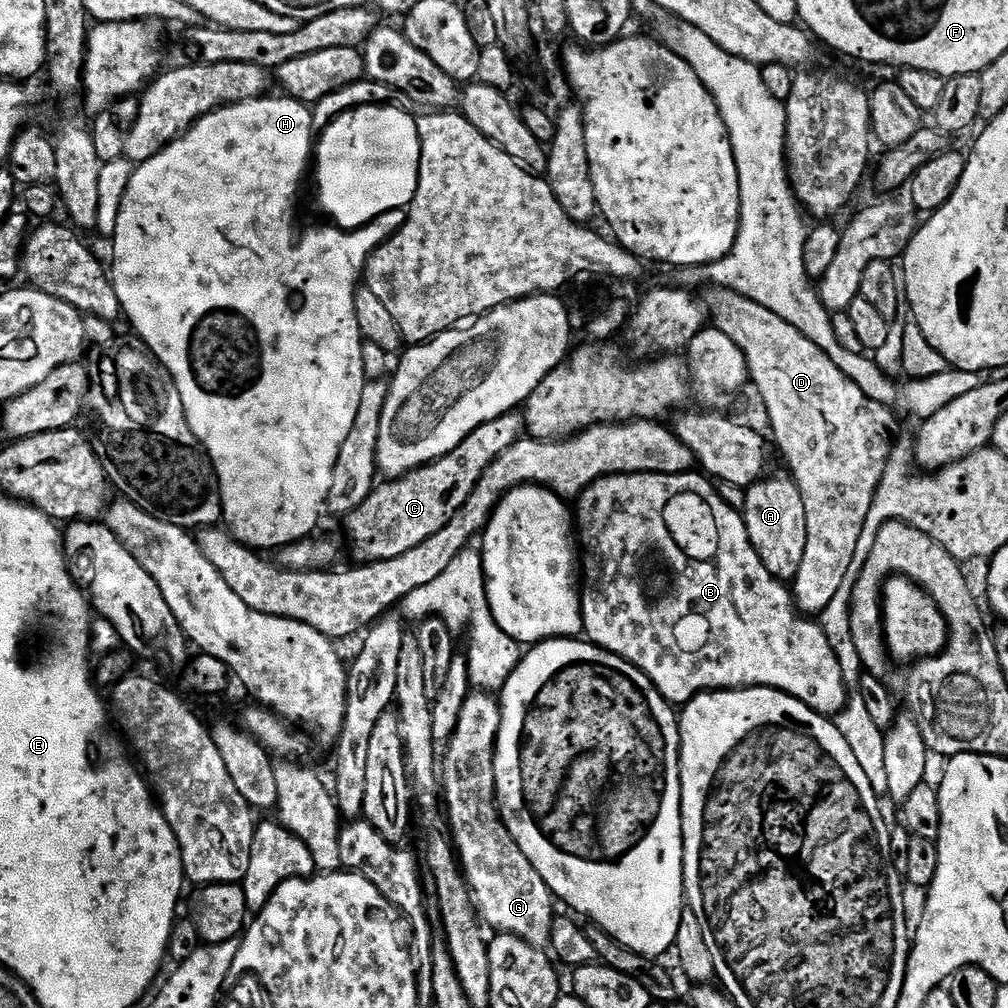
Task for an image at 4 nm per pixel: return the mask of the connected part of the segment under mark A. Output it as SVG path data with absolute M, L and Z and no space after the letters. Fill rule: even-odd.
M769 475L757 484L751 484L743 493L742 515L750 542L770 574L785 582L795 580L798 566L806 555L806 512L802 494L791 475Z

